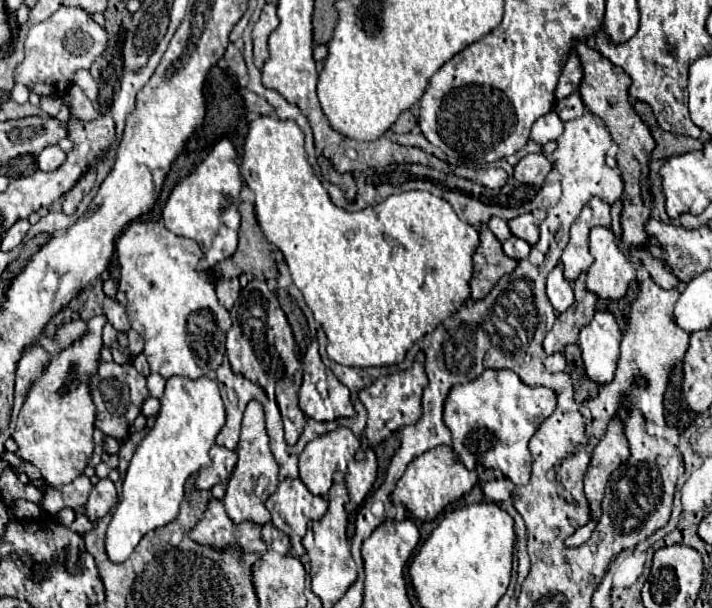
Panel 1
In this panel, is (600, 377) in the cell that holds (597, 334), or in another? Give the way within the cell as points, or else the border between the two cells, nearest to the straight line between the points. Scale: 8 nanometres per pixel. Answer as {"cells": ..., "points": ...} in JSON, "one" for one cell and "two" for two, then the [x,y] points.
{"cells":"one","points":[[600,356]]}

